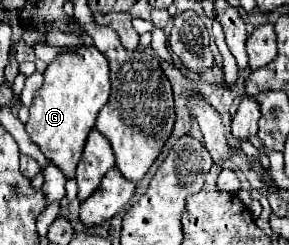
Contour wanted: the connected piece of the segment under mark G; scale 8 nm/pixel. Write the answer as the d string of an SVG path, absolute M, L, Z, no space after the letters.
M83 45L77 53L59 55L53 63L49 63L43 75L45 81L33 99L35 105L31 103L29 107L29 121L25 123L25 129L41 153L59 167L67 179L73 179L85 141L95 129L95 119L101 107L109 99L109 61L99 49Z

